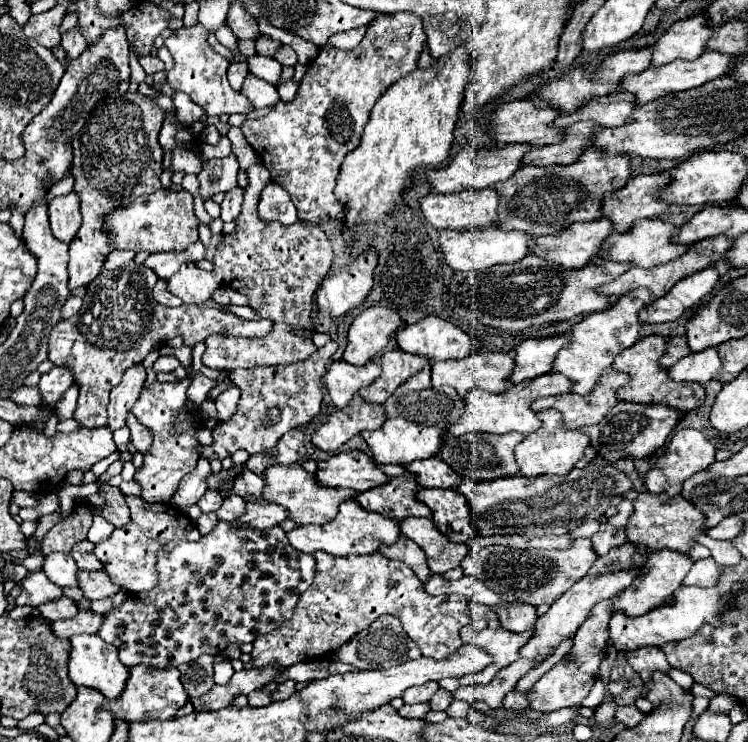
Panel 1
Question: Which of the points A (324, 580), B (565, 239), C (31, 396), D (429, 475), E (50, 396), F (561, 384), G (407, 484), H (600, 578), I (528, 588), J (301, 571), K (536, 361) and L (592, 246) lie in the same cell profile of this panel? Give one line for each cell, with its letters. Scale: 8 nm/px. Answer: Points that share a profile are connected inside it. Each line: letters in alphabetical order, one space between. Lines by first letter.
A
B L
C
D
E
F
G
H
I
J
K

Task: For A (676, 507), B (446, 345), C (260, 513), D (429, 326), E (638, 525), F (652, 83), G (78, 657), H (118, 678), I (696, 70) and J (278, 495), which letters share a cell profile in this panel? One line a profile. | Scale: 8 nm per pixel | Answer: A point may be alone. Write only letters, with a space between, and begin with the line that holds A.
A E
B D
C
F I
G H
J

